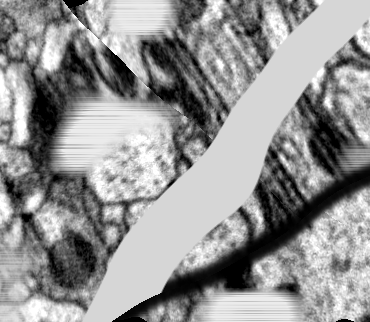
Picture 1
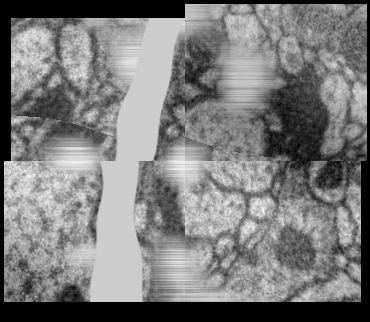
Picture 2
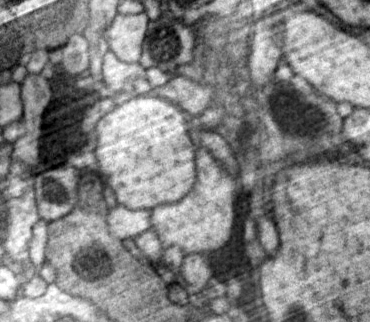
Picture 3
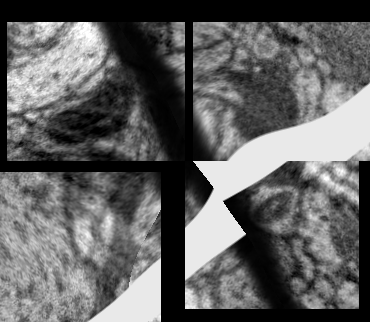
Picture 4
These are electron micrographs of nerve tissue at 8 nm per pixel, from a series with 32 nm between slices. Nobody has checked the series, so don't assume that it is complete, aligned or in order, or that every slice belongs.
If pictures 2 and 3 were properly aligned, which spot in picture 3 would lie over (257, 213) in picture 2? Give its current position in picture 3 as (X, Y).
(136, 228)

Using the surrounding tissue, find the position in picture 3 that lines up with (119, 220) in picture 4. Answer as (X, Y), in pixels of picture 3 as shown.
(242, 222)

